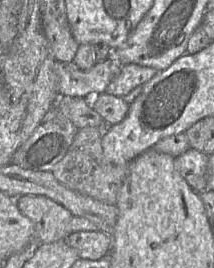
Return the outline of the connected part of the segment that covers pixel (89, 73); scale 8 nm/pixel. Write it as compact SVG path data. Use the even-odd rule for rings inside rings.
M107 59L88 70L82 70L73 61L56 61L54 72L57 76L57 95L84 98L89 103L92 96L105 93L122 66L118 60Z

